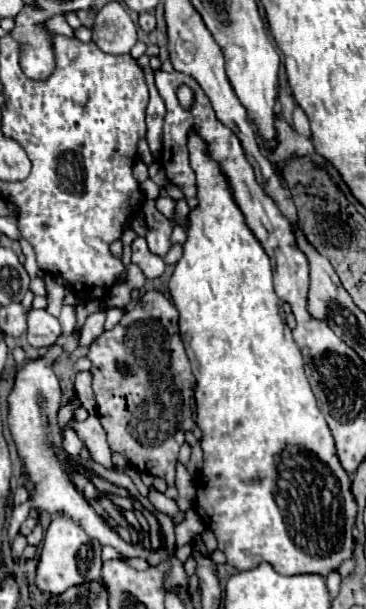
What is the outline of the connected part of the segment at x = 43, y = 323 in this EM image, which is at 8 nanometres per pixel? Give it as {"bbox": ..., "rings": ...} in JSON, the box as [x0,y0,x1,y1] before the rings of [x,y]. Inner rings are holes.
{"bbox":[28,310,60,348],"rings":[[[30,310],[28,314],[28,342],[34,348],[52,346],[60,338],[60,322],[46,310]]]}

